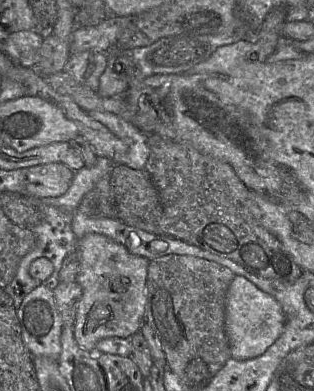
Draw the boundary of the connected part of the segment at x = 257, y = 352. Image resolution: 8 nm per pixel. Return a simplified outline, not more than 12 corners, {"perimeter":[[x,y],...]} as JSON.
{"perimeter":[[242,276],[227,291],[232,359],[261,356],[281,336],[282,306]]}

